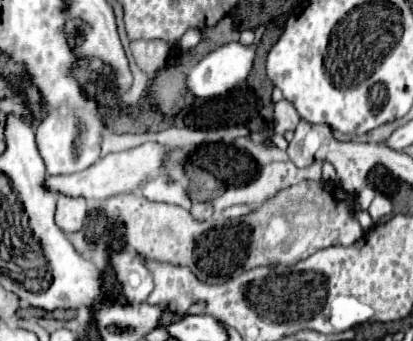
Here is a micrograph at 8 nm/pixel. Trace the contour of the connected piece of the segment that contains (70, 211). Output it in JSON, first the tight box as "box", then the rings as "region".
{"box":[56,195,88,233],"region":[[[60,195],[58,209],[56,209],[56,225],[64,233],[76,233],[84,227],[88,215],[88,205],[84,199],[70,199]]]}

